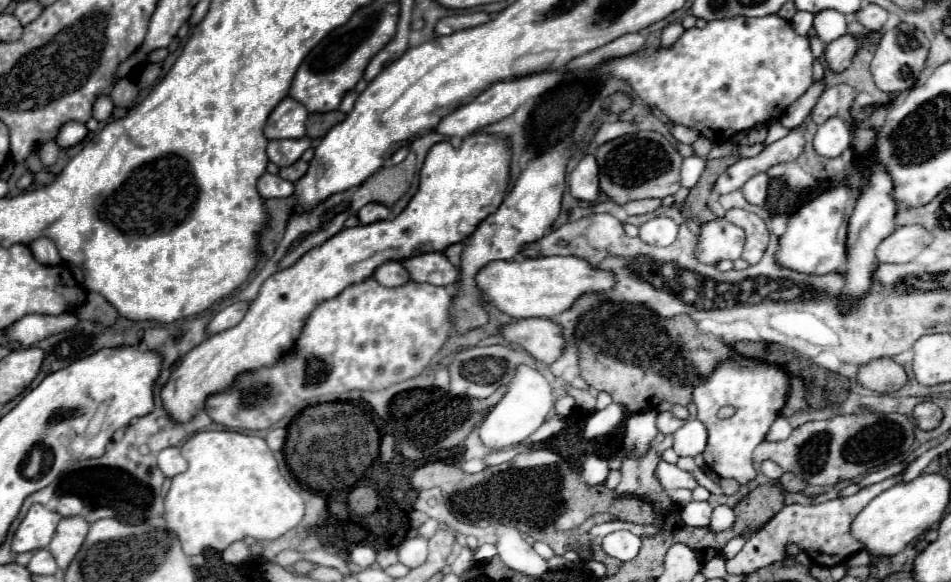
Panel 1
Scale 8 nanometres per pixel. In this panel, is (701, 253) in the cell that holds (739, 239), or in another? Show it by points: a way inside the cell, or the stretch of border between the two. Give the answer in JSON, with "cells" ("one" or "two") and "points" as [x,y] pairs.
{"cells":"one","points":[[720,245]]}

